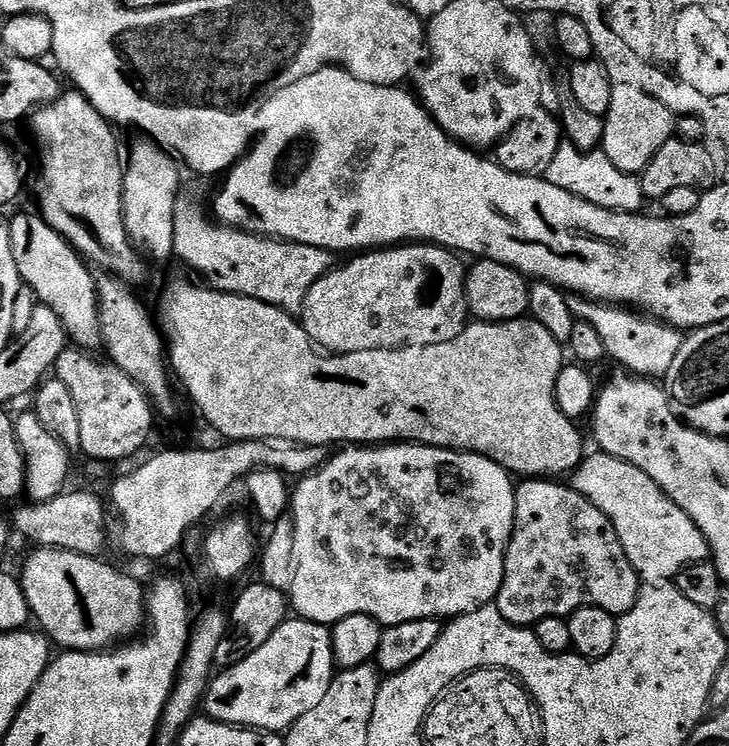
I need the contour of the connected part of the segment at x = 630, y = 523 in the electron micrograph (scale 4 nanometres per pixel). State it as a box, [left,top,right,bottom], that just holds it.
[570,450,709,581]

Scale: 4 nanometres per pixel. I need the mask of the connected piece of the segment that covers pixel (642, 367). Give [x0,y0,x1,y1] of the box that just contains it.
[568,298,685,381]

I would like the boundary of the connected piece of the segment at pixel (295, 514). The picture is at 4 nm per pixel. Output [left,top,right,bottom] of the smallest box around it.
[290,442,516,626]

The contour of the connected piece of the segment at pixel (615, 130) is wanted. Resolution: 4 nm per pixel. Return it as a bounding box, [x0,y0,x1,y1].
[602,84,677,174]

